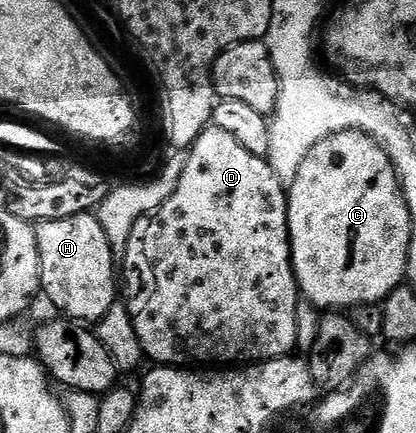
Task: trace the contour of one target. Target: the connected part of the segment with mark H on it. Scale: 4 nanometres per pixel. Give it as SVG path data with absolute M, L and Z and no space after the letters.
M88 210L62 220L42 220L35 231L43 296L61 311L58 313L64 319L81 326L95 326L119 296L119 282L113 278L115 250L107 242L103 226Z

